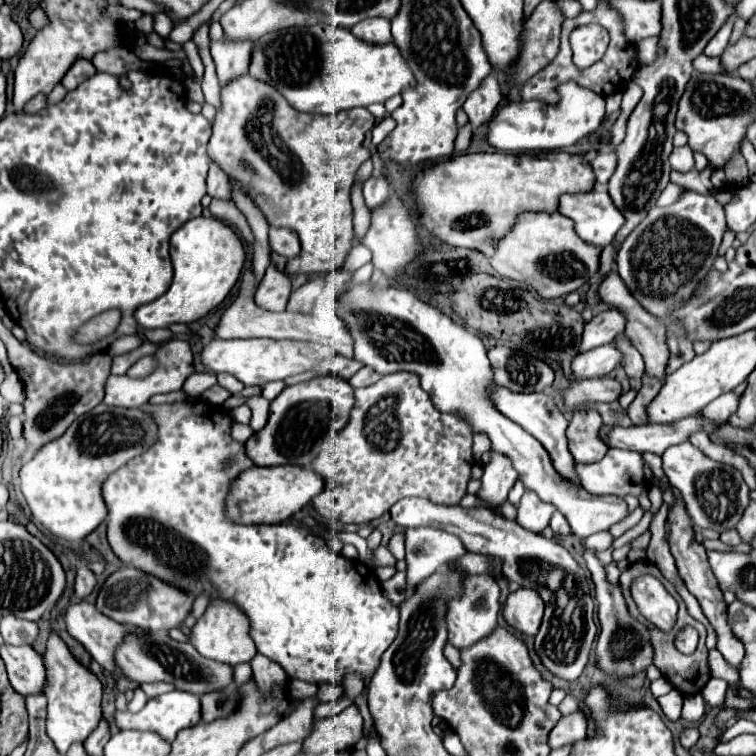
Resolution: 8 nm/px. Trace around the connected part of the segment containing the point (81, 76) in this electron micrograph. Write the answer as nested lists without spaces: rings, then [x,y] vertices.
[[[76,59],[74,63],[72,63],[72,67],[66,71],[66,75],[64,75],[64,79],[60,81],[68,91],[72,91],[74,87],[78,87],[78,83],[82,83],[82,81],[86,81],[90,75],[94,75],[96,73],[96,67],[88,61],[88,59]]]

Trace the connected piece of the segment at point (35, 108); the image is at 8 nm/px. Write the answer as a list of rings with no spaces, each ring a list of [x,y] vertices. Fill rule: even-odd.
[[[38,93],[38,97],[34,97],[34,99],[30,99],[30,101],[26,103],[24,111],[26,111],[26,113],[38,113],[38,111],[42,111],[46,105],[48,105],[48,97],[46,97],[44,93]]]

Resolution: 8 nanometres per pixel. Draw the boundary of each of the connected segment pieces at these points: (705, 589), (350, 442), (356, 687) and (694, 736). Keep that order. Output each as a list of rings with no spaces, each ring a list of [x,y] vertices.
[[[676,501],[676,505],[670,509],[668,513],[668,543],[670,543],[670,551],[676,559],[676,567],[682,575],[682,581],[686,583],[686,587],[696,595],[704,615],[708,617],[710,625],[714,627],[716,635],[718,635],[718,643],[716,643],[716,649],[724,655],[724,659],[734,667],[738,669],[744,659],[744,647],[742,647],[742,641],[738,641],[738,637],[734,635],[730,623],[728,623],[728,605],[722,597],[722,591],[718,587],[718,581],[714,579],[714,573],[710,569],[710,563],[708,563],[708,557],[706,557],[706,549],[694,541],[694,531],[692,531],[692,523],[690,523],[690,517],[684,509],[684,503],[682,501]]]
[[[414,373],[384,375],[370,387],[354,391],[356,405],[350,423],[336,441],[308,467],[318,471],[326,487],[314,497],[314,509],[334,521],[368,523],[382,517],[404,497],[424,497],[432,503],[458,505],[468,493],[472,455],[472,427],[458,413],[442,413],[422,391]]]
[[[356,673],[346,675],[342,686],[344,689],[344,695],[346,694],[347,697],[350,697],[350,699],[352,699],[352,702],[355,701],[355,699],[364,689],[363,680]]]
[[[688,727],[688,729],[684,729],[682,735],[680,735],[680,745],[682,745],[684,749],[690,749],[690,747],[698,741],[698,737],[700,737],[698,729],[696,729],[696,727]]]

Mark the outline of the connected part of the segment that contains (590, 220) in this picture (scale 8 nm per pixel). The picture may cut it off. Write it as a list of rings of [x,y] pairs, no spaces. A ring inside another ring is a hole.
[[[594,189],[586,195],[562,195],[562,215],[574,221],[578,235],[594,245],[606,247],[626,223],[624,215],[614,207],[608,191]]]

